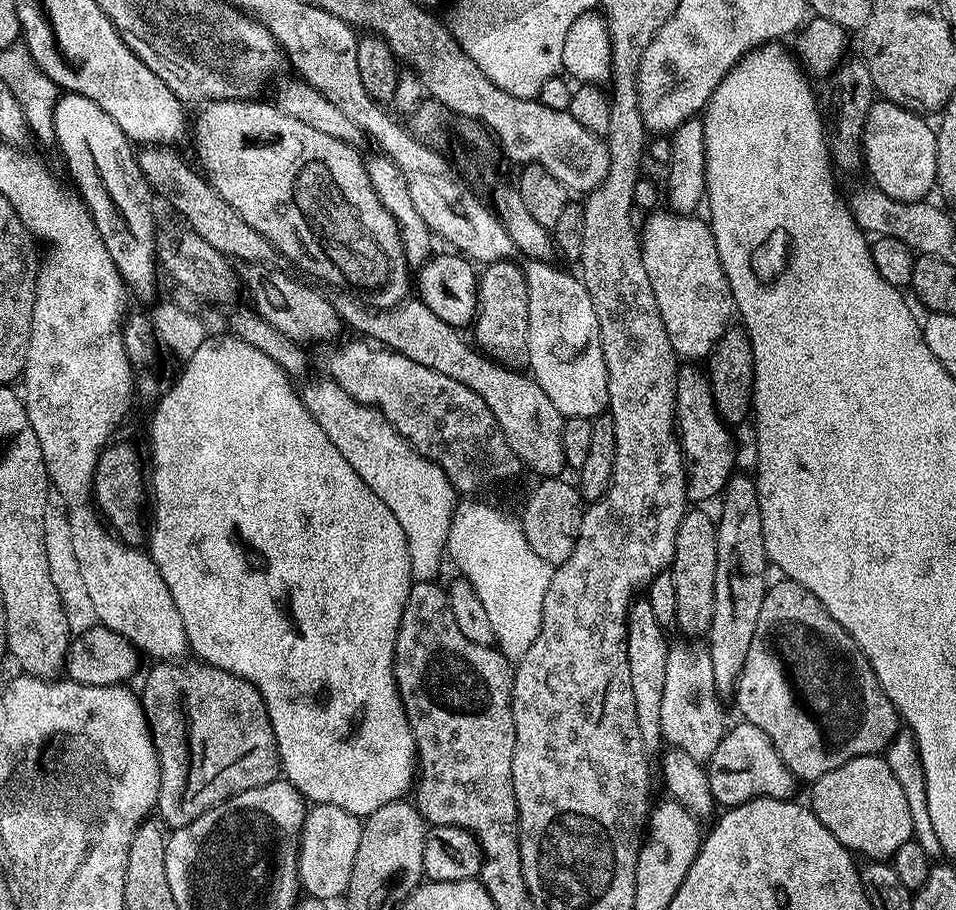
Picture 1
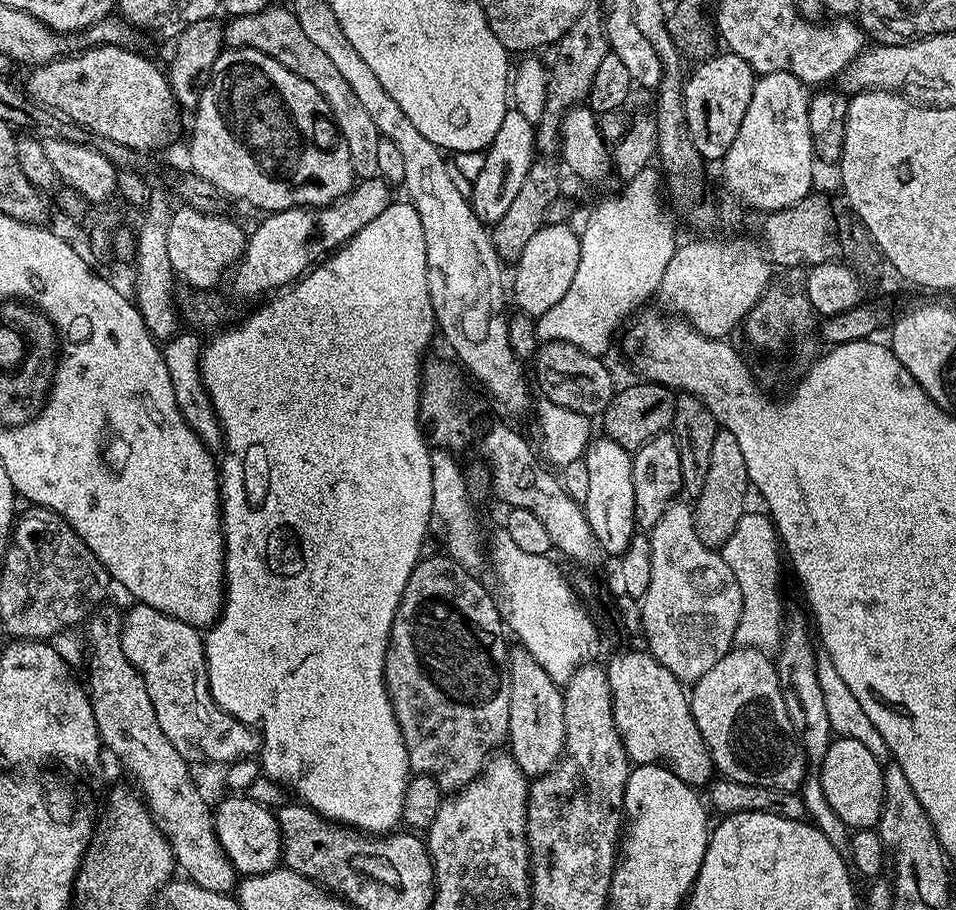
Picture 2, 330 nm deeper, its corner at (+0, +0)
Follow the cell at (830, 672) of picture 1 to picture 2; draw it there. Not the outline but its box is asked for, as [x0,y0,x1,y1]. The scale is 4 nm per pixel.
[690,647,810,792]

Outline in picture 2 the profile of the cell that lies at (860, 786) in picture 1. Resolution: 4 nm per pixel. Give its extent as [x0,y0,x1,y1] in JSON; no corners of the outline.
[818,736,884,829]

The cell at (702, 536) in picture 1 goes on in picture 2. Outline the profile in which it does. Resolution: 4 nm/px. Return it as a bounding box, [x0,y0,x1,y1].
[694,430,750,549]

